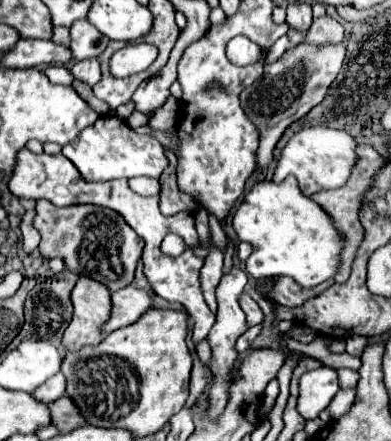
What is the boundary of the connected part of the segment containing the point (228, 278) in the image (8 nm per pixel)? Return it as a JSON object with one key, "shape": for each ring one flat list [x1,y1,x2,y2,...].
{"shape":[[233,265,231,271,227,275,223,275,219,287,217,287,217,301,219,301,219,311,217,311,217,321,213,325,213,329,209,331,209,343,211,343,211,349,213,349,213,357,211,357,211,373,215,377,215,381,211,383,209,387,209,413,213,417,217,417,223,409,225,409,225,399,227,399,227,387,229,387,229,381,231,381,231,369,235,367,235,361,237,361,237,351,235,351,235,341,239,335,243,335,249,327,245,323,245,313,239,305,239,295,243,293,243,287,247,283,247,273]]}

